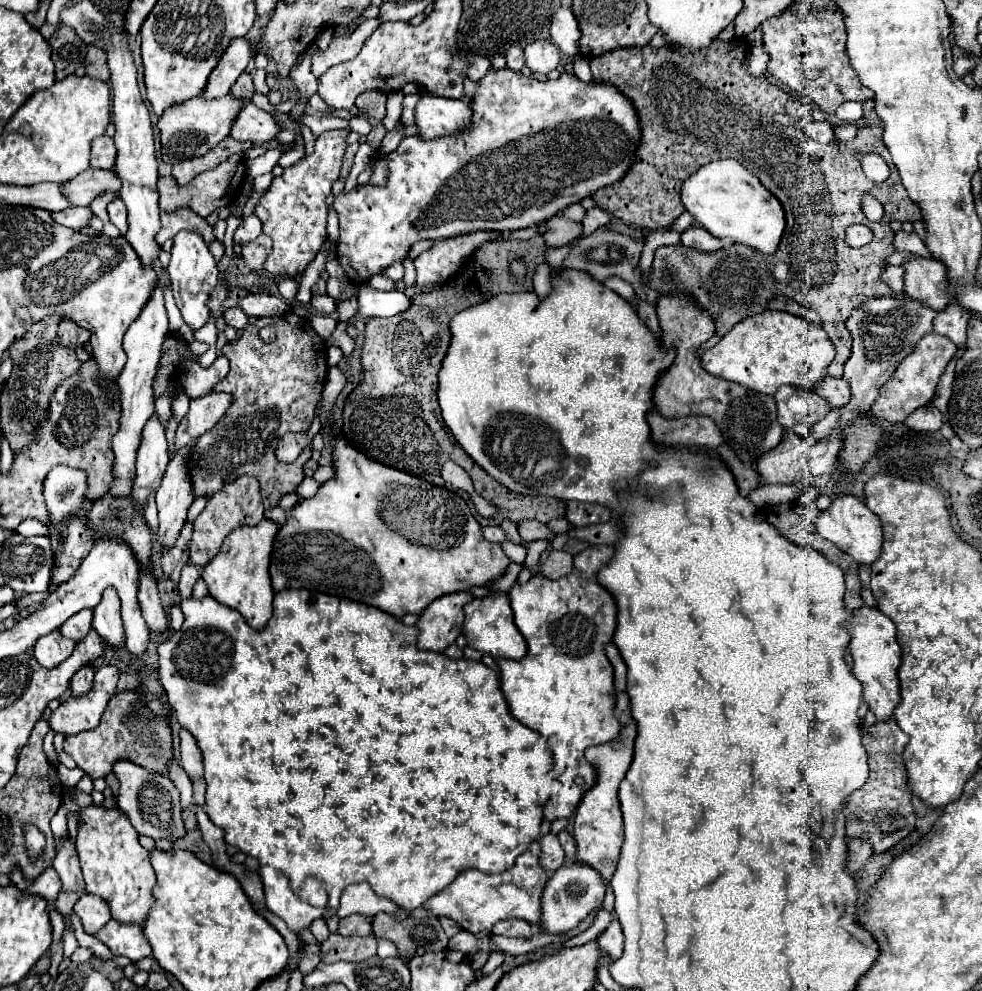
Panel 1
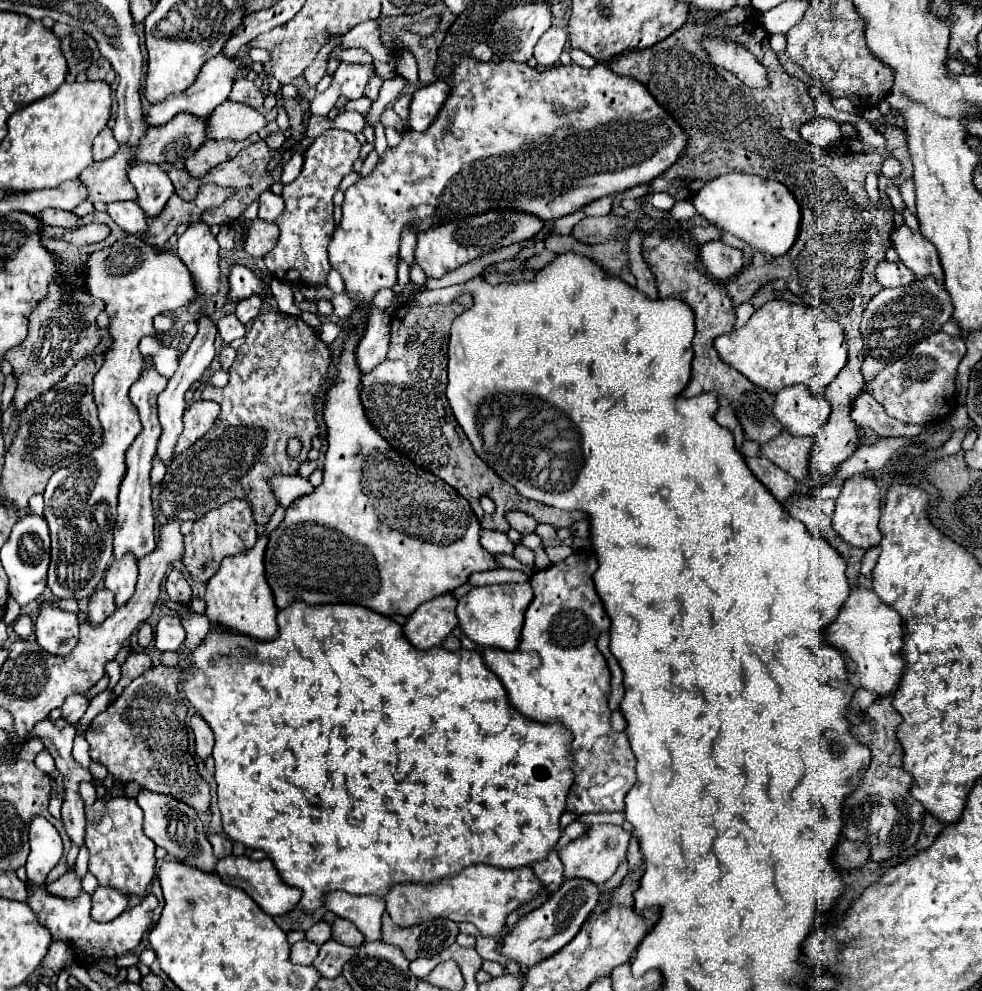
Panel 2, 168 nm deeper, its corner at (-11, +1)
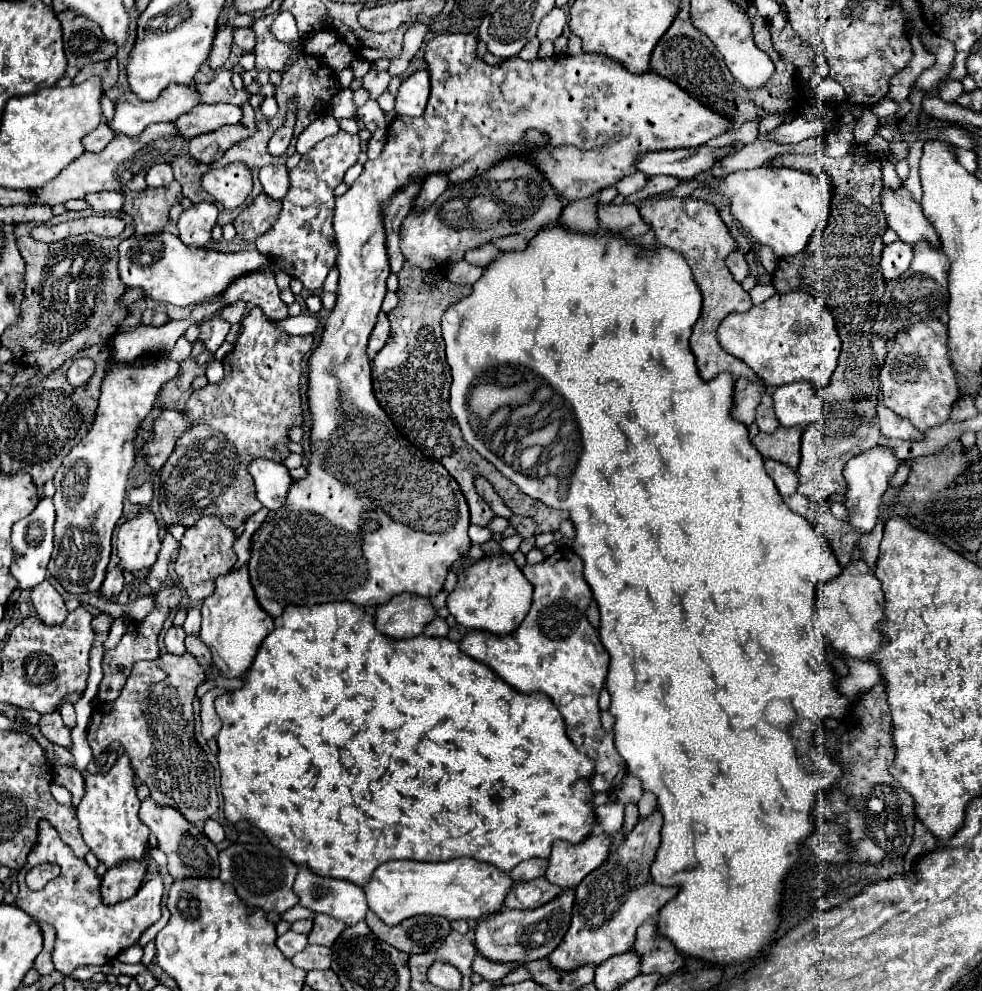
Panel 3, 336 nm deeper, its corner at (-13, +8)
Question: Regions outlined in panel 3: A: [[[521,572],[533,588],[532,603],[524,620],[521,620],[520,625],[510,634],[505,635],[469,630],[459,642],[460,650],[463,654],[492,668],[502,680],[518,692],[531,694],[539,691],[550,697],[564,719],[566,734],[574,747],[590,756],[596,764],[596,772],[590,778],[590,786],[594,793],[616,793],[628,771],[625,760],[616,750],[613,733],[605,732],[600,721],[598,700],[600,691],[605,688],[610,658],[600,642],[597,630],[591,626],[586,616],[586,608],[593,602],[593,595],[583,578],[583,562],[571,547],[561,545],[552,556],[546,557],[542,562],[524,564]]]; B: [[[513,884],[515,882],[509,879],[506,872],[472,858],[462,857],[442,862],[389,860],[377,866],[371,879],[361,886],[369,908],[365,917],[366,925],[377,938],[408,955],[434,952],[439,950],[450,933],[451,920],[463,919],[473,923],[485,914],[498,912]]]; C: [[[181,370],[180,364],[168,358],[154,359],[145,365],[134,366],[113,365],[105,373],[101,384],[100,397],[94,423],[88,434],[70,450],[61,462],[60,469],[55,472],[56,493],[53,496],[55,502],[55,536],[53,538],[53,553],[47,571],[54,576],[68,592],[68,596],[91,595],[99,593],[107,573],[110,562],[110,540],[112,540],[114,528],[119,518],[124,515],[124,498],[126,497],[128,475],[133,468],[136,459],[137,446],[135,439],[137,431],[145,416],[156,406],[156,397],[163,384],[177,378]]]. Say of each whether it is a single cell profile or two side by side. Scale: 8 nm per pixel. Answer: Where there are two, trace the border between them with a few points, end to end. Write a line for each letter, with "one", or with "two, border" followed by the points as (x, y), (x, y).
A: one
B: two, border (369, 911), (387, 925), (419, 914), (438, 915), (449, 921)
C: one

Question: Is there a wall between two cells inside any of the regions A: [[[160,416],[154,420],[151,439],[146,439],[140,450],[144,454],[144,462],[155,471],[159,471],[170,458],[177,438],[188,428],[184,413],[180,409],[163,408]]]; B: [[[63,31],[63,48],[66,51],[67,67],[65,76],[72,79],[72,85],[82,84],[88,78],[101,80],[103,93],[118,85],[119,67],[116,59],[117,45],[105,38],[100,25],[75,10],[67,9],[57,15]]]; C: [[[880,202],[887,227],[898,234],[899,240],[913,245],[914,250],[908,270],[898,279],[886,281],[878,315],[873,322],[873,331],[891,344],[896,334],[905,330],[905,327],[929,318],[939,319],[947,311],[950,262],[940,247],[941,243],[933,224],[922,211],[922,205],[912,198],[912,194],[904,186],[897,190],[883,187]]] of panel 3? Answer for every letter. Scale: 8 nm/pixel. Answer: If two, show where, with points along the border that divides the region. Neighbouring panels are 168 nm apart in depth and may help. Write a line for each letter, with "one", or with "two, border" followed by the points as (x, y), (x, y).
A: one
B: two, border (115, 57), (88, 63), (71, 78)
C: two, border (912, 244), (923, 238), (934, 246), (939, 246)

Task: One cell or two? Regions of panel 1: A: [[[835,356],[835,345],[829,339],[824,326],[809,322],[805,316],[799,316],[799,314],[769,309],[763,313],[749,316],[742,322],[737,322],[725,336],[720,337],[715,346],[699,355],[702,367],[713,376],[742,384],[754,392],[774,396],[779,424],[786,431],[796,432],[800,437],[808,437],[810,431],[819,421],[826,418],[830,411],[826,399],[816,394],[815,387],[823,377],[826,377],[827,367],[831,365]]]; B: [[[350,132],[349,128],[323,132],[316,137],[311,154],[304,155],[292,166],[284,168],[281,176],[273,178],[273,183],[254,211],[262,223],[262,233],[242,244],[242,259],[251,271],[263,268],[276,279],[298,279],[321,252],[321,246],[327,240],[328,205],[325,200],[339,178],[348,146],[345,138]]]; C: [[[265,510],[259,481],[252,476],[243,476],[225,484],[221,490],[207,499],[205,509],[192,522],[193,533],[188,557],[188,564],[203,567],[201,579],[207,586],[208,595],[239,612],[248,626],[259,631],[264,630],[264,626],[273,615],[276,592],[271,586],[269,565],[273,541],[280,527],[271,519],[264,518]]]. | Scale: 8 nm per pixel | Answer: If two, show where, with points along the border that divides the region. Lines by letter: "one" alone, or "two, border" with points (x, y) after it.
A: two, border (814, 390), (802, 389), (797, 385), (783, 384), (774, 392), (774, 395)
B: two, border (262, 233), (266, 233), (271, 241), (271, 252), (264, 259), (262, 267)
C: two, border (264, 518), (257, 525), (238, 525), (223, 540), (218, 553), (203, 567)

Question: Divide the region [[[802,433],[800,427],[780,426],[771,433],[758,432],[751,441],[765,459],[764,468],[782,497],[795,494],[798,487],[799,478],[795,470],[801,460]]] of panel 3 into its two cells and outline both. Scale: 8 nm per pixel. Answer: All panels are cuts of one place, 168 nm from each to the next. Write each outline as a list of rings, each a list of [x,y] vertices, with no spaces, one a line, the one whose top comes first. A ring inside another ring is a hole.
[[[780,426],[771,433],[765,433],[765,432],[758,432],[758,435],[755,438],[752,438],[752,445],[757,448],[758,451],[760,451],[760,454],[762,454],[763,459],[770,459],[770,460],[776,460],[777,462],[782,462],[782,464],[785,464],[785,466],[788,466],[792,469],[792,471],[795,471],[798,469],[798,466],[800,464],[801,460],[801,436],[803,433],[803,429],[800,427],[782,427]]]
[[[765,459],[764,468],[768,473],[768,476],[772,477],[778,493],[782,497],[787,497],[796,493],[798,487],[799,478],[796,471],[782,462],[777,462],[776,460]]]

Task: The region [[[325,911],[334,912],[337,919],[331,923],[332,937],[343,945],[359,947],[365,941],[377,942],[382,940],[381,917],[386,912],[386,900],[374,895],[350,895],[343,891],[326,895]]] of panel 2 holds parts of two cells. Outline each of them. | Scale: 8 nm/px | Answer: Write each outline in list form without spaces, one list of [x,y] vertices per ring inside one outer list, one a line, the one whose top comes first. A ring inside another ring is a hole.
[[[343,891],[326,895],[325,911],[352,921],[362,931],[365,941],[382,940],[381,917],[386,912],[386,900],[374,895],[350,895]]]
[[[337,917],[334,923],[331,923],[332,937],[336,941],[341,941],[343,945],[349,945],[359,947],[360,944],[364,943],[364,935],[362,931],[358,930],[356,925],[344,919],[343,917]]]

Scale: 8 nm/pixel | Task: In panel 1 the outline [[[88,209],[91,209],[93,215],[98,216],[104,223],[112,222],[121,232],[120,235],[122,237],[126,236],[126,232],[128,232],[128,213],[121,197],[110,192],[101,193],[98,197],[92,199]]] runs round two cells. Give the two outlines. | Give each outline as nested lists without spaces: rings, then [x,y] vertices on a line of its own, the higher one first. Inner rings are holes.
[[[110,192],[108,193],[101,193],[95,199],[92,199],[90,202],[88,209],[91,209],[93,215],[98,216],[100,220],[104,223],[109,221],[108,214],[106,212],[107,205],[112,202],[112,200],[116,200],[118,195],[114,195]]]
[[[118,197],[116,200],[112,200],[112,202],[107,205],[106,212],[108,214],[109,221],[118,228],[119,232],[121,232],[120,235],[125,237],[126,232],[128,232],[128,213],[127,207],[125,207],[121,197]]]

